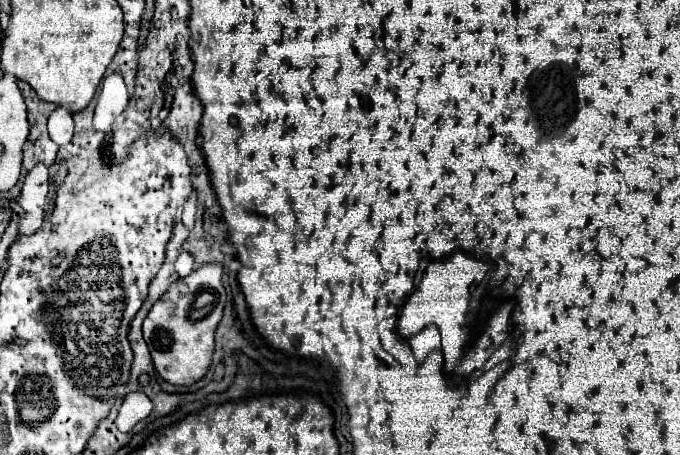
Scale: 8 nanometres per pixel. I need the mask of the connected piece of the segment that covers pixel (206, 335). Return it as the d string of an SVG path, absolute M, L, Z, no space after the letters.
M203 265L185 279L177 279L171 289L153 305L145 323L143 337L149 345L157 375L171 385L193 385L211 365L213 333L225 307L225 289L221 285L223 267Z

